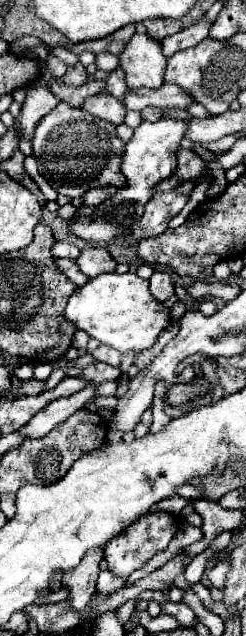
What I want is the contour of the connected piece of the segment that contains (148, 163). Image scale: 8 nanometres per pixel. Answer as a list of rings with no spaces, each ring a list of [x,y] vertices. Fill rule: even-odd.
[[[160,118],[158,122],[142,122],[136,130],[134,130],[134,136],[132,136],[132,140],[126,144],[126,152],[124,152],[124,156],[122,156],[122,174],[126,176],[126,184],[122,186],[122,188],[118,188],[118,192],[110,198],[110,200],[104,200],[102,204],[98,204],[98,206],[78,206],[76,208],[76,216],[70,220],[70,232],[76,236],[76,238],[80,238],[80,240],[84,240],[84,242],[88,242],[88,244],[102,244],[102,246],[110,246],[112,242],[116,242],[118,240],[118,236],[122,236],[122,238],[130,238],[130,234],[132,234],[132,226],[140,220],[140,216],[142,216],[142,212],[144,212],[144,206],[146,206],[146,202],[156,194],[156,188],[158,188],[158,184],[160,182],[164,182],[164,180],[168,180],[172,174],[174,174],[174,170],[176,170],[176,148],[180,146],[180,140],[182,140],[182,136],[184,136],[184,132],[186,132],[186,128],[188,128],[188,122],[184,122],[184,120],[170,120],[170,118]]]

